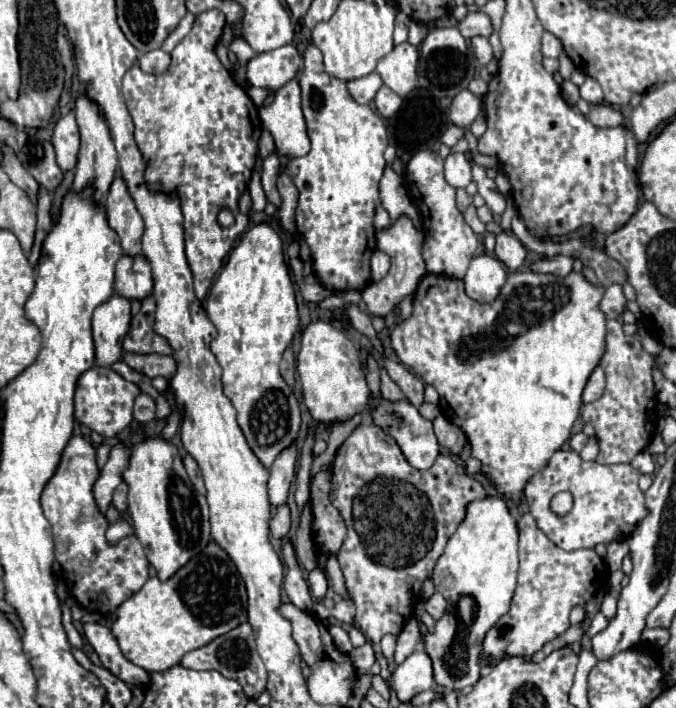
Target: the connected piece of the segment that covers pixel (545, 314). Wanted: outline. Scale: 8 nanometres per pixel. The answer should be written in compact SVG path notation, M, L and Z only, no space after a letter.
M520 270L520 272L510 272L506 284L502 286L498 298L494 304L480 304L472 298L468 298L468 294L464 292L464 282L458 278L450 278L450 276L442 276L442 274L426 274L416 292L414 292L414 312L408 320L400 322L390 338L392 338L392 348L398 354L400 362L412 370L416 376L420 376L426 384L432 384L436 388L436 392L440 394L440 410L442 414L456 424L458 428L462 428L462 432L468 438L470 450L472 450L472 458L482 462L482 474L490 480L490 484L508 500L512 500L514 504L522 502L524 496L524 486L528 484L528 478L532 478L532 474L536 474L536 470L544 470L544 466L548 464L548 458L552 458L552 454L562 448L562 444L568 442L568 438L572 436L572 424L576 422L580 414L582 406L582 396L584 386L588 382L590 376L598 366L602 354L604 354L604 336L606 336L606 316L598 310L598 304L604 296L604 288L602 286L592 286L582 274L578 272L570 272L568 276L554 276L554 274L542 274L542 272L534 272L534 270Z

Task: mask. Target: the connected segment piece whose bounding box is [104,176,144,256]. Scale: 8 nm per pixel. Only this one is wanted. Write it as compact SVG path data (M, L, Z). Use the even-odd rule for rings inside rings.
M120 176L110 186L110 192L104 200L108 224L118 234L122 250L126 256L138 256L140 254L140 238L144 232L144 222L134 206L134 200L130 198L126 184Z

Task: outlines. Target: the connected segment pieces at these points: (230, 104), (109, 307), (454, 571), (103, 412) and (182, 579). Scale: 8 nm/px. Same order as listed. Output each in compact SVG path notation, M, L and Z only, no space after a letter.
M220 10L202 12L196 16L190 34L172 50L172 64L164 74L144 74L138 66L132 66L122 84L122 92L136 126L134 138L148 160L146 180L158 190L178 192L180 196L186 228L186 254L194 274L194 290L200 300L204 300L216 272L222 268L238 236L248 230L248 218L234 222L230 228L222 228L218 224L218 212L228 208L234 216L238 216L238 198L250 182L258 154L258 138L262 132L254 102L248 98L246 90L234 82L232 74L222 66L214 52L224 24L226 18Z
M118 294L100 304L92 316L94 340L124 340L130 328L130 302Z
M484 498L468 504L468 514L448 540L432 580L448 600L448 610L434 622L434 630L424 634L424 652L434 666L438 686L458 690L480 680L480 646L484 634L508 612L516 588L518 570L518 530L502 498Z
M94 366L90 370L86 370L80 380L74 394L74 416L78 422L82 422L84 426L88 426L90 430L98 432L104 438L114 438L118 436L122 430L126 430L132 422L132 406L136 396L142 390L134 384L124 380L118 372L114 372L112 368L100 368Z
M210 542L198 556L194 556L170 580L160 582L158 578L150 578L134 596L130 596L126 602L122 602L116 610L112 634L116 636L122 654L132 664L144 668L146 672L164 672L164 670L180 664L180 658L186 652L206 646L220 634L226 634L228 630L234 630L236 626L246 622L248 620L246 614L248 612L246 612L244 582L236 570L234 562L228 558L228 554L216 542Z

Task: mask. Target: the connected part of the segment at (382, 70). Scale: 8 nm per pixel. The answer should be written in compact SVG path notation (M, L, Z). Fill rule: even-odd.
M404 42L394 46L394 50L378 62L376 72L390 90L406 98L416 88L417 68L418 48Z

